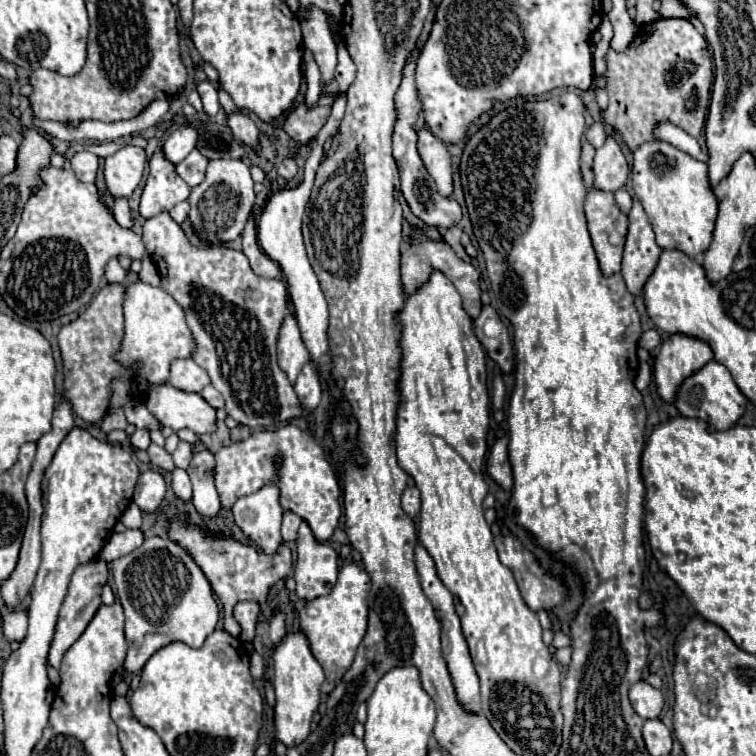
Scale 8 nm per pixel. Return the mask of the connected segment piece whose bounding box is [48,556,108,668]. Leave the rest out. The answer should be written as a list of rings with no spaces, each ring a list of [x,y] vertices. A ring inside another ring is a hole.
[[[100,556],[88,560],[86,564],[82,564],[82,566],[78,566],[74,570],[70,586],[68,586],[68,594],[66,594],[66,598],[62,602],[62,608],[60,608],[60,614],[58,614],[56,632],[54,632],[50,650],[48,650],[48,664],[50,666],[54,666],[54,668],[60,666],[60,660],[62,660],[64,652],[80,638],[80,634],[86,630],[88,622],[94,618],[94,614],[102,606],[100,592],[102,592],[102,586],[106,584],[106,580],[108,580],[108,566]]]

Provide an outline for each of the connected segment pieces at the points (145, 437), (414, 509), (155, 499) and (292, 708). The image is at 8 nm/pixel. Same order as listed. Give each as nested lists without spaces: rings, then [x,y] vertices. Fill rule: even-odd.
[[[136,430],[132,436],[130,436],[134,448],[138,450],[146,450],[150,446],[150,432],[148,430]]]
[[[408,486],[402,494],[402,510],[410,516],[416,518],[420,512],[420,490],[416,486]]]
[[[148,470],[140,474],[132,502],[136,502],[144,512],[154,512],[160,506],[164,494],[166,494],[164,476],[156,470]]]
[[[288,630],[286,636],[280,640],[280,644],[274,648],[272,660],[274,660],[272,684],[276,690],[276,708],[274,708],[276,734],[278,734],[278,740],[284,742],[286,746],[296,746],[298,742],[304,742],[310,734],[310,720],[318,710],[324,670],[318,664],[318,660],[312,656],[308,638],[302,630],[296,630],[296,632]]]

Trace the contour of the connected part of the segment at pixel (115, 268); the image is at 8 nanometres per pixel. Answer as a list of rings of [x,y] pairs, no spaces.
[[[116,258],[110,260],[110,264],[106,266],[106,282],[108,284],[124,284],[126,282],[126,274]]]

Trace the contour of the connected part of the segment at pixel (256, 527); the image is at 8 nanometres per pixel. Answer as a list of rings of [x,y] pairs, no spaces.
[[[266,484],[258,492],[238,498],[232,506],[236,524],[266,554],[274,554],[282,544],[282,512],[280,488],[276,484]]]

